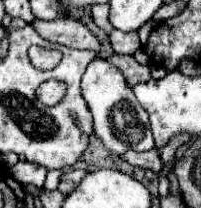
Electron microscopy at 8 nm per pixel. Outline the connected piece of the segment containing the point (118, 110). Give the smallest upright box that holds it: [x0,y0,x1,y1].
[81,59,155,155]

